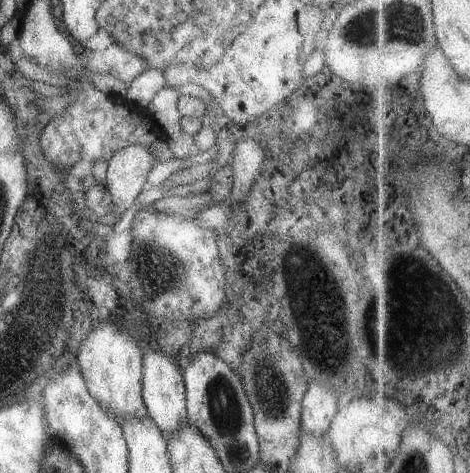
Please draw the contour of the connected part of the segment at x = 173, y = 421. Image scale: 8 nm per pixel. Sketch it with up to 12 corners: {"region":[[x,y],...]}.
{"region":[[142,351],[141,396],[165,439],[187,425],[182,368]]}

